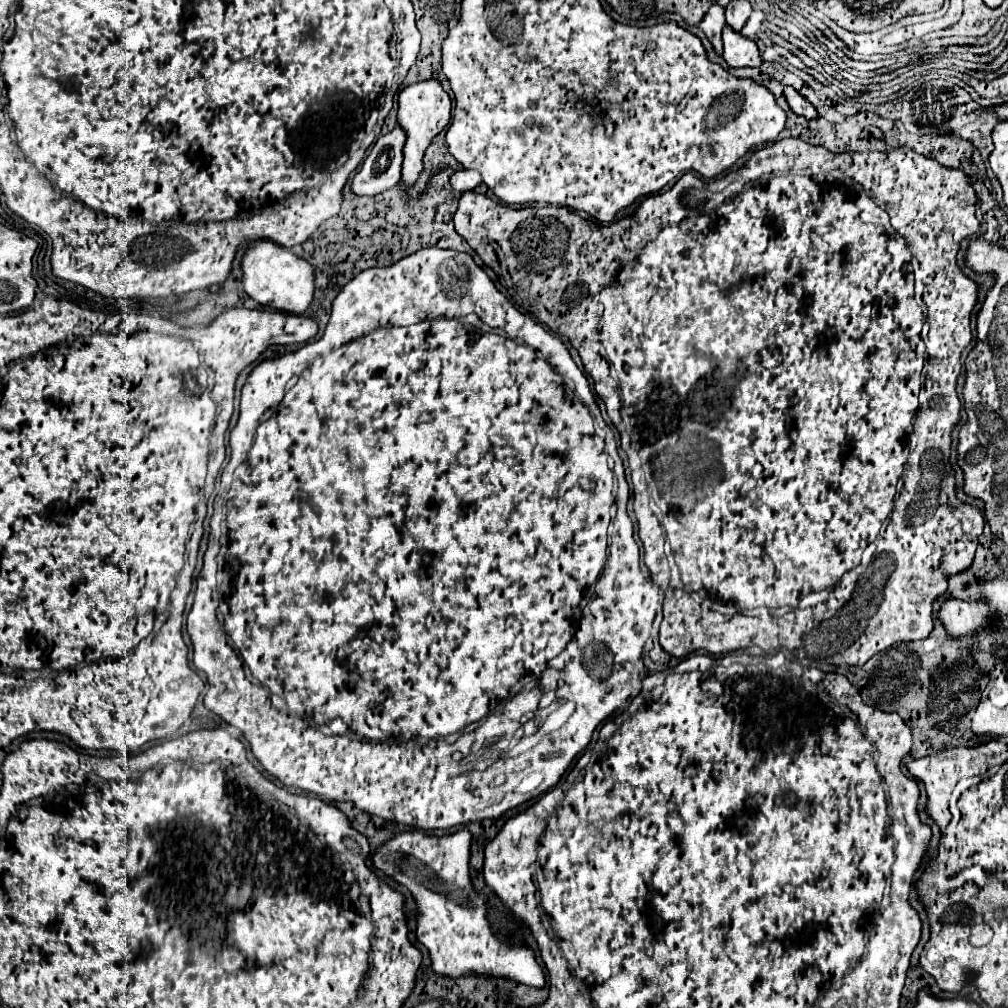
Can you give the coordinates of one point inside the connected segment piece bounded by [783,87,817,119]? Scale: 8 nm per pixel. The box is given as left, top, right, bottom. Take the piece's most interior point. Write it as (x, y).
(798, 104)

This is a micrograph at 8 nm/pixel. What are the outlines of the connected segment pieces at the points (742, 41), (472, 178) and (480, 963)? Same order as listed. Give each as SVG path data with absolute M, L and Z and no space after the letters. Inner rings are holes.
M725 27L723 45L725 45L723 59L727 61L729 67L761 67L761 55L757 45L751 39L743 37L741 33L729 31L729 27Z
M455 171L451 177L451 187L457 191L473 191L481 185L481 175L479 171Z
M469 829L445 837L407 831L395 835L371 853L373 865L379 871L411 891L417 903L417 939L427 947L435 975L449 979L477 975L509 979L535 989L545 987L545 973L535 959L535 951L527 943L511 945L507 939L497 939L489 927L489 897L477 893L471 883L469 857Z

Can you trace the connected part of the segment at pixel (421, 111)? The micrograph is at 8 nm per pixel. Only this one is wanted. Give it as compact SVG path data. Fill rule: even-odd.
M429 79L429 81L421 81L421 83L413 83L409 87L405 87L403 91L399 91L399 115L397 115L397 123L399 127L405 131L407 141L403 147L403 171L401 171L401 193L407 193L419 179L421 171L423 171L423 155L425 149L431 145L431 141L435 139L435 135L439 135L451 121L451 99L449 95L443 91L441 83L437 79Z

